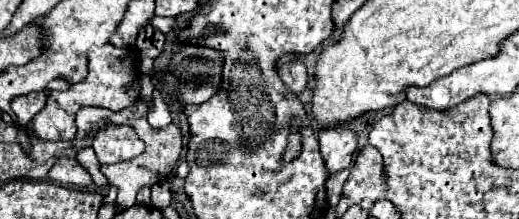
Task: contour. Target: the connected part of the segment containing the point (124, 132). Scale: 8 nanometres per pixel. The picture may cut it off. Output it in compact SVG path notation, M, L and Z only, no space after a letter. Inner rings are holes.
M105 127L97 133L93 149L101 163L111 165L141 155L145 145L131 127Z

